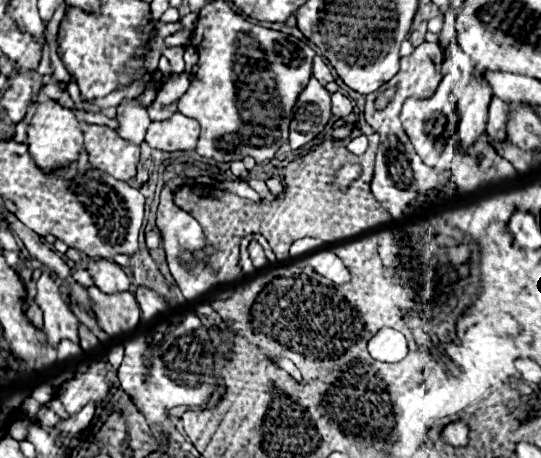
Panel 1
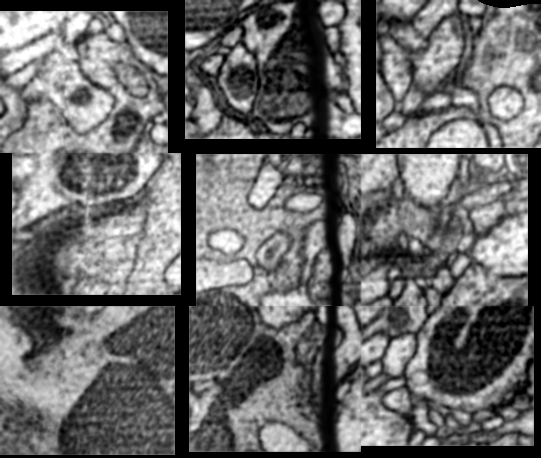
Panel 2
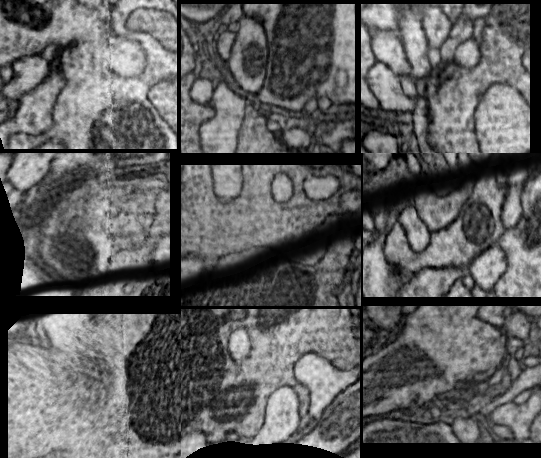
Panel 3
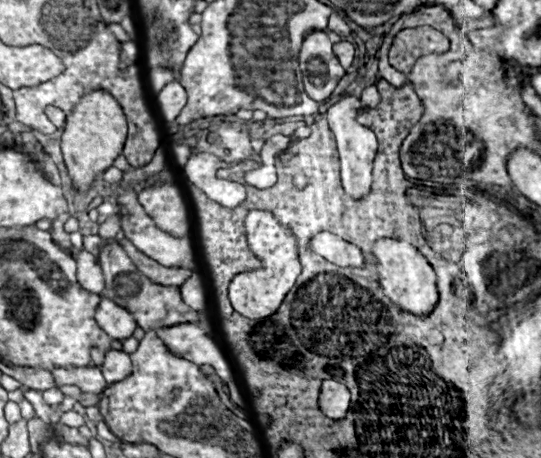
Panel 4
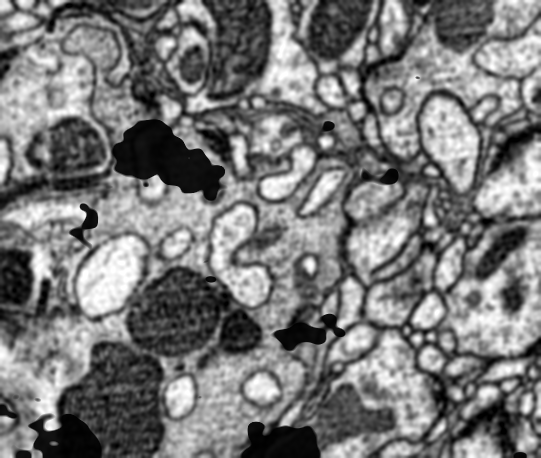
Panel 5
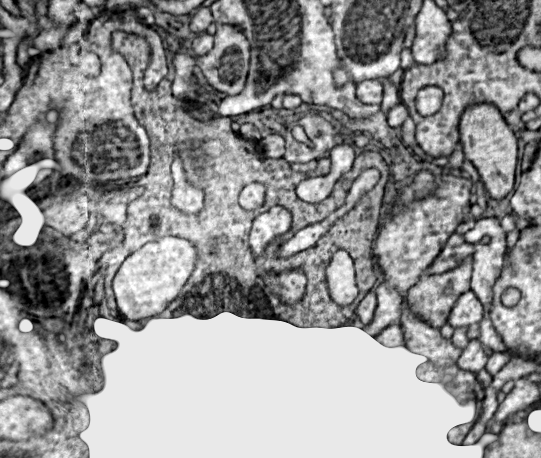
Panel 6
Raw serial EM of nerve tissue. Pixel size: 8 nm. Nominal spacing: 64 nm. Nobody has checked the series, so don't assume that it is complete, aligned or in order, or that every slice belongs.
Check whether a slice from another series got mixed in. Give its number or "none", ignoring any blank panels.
none

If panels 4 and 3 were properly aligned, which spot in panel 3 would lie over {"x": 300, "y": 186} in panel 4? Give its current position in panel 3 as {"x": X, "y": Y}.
{"x": 281, "y": 198}

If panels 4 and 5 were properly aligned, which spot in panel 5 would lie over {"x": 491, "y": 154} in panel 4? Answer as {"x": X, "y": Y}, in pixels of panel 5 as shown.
{"x": 21, "y": 154}

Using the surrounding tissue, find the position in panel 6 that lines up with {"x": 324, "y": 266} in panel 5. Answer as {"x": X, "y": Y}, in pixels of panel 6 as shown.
{"x": 362, "y": 266}

